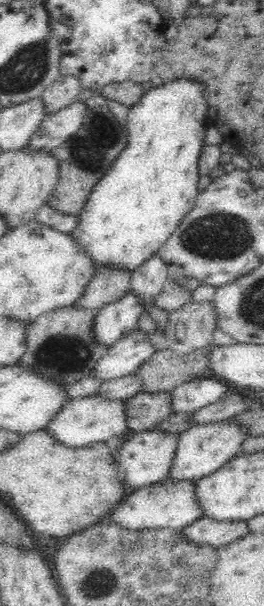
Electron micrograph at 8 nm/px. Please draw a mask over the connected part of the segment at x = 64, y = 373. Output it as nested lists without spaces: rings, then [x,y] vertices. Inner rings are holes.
[[[76,304],[53,310],[34,319],[26,328],[26,350],[17,361],[18,365],[30,369],[57,384],[70,385],[90,375],[96,362],[106,354],[107,346],[92,337],[93,317],[97,312]]]

